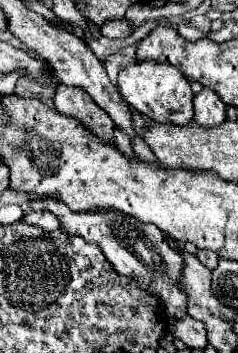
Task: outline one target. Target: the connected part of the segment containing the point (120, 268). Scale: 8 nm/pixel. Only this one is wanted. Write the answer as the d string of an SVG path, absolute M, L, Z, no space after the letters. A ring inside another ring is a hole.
M53 196L37 198L29 202L31 210L47 210L57 216L61 230L69 236L81 236L85 242L97 244L105 256L105 260L113 266L115 272L121 276L133 278L133 280L149 280L153 282L153 296L159 298L159 302L165 306L167 314L173 318L187 316L185 308L185 294L179 288L181 280L181 268L183 258L177 250L173 250L167 242L167 238L153 226L153 224L141 224L133 216L125 216L123 212L115 210L87 210L87 212L71 212L65 208L61 200Z

